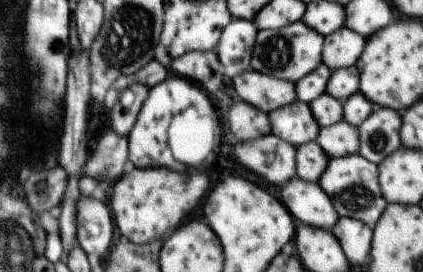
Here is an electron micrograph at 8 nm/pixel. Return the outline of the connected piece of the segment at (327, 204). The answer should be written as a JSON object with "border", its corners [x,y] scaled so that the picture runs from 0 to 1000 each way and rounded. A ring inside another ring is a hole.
{"border":[[[693,654],[664,688],[662,728],[712,824],[778,849],[801,813],[778,724],[747,673]]]}

